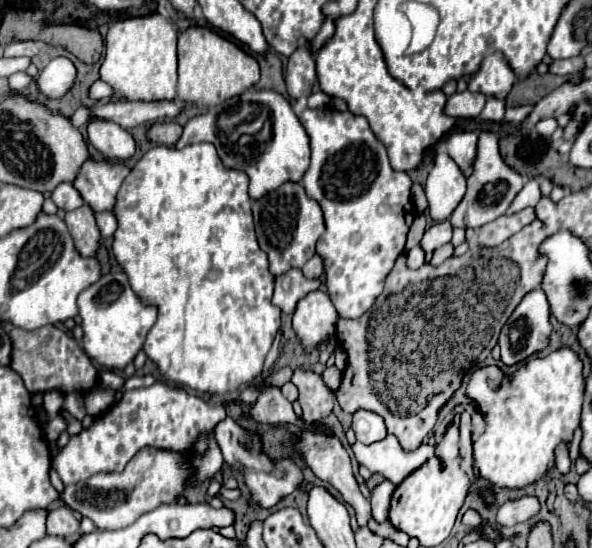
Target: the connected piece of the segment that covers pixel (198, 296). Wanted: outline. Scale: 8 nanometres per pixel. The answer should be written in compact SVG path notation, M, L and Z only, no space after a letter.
M188 144L182 150L174 146L154 146L148 150L136 166L130 170L128 178L124 180L120 192L118 192L118 202L114 206L114 214L118 220L118 230L114 234L114 244L112 252L124 272L130 278L132 290L146 302L146 304L156 304L158 306L158 320L150 328L146 342L144 342L144 352L148 358L152 358L162 376L168 378L174 384L208 392L208 394L224 394L232 392L242 384L252 382L264 366L264 358L272 346L272 340L276 336L276 330L280 328L280 308L272 304L272 292L274 292L274 276L268 272L268 256L260 250L254 234L254 224L252 224L252 212L250 212L252 200L248 198L248 174L244 170L234 170L234 168L224 168L216 146L212 144Z

